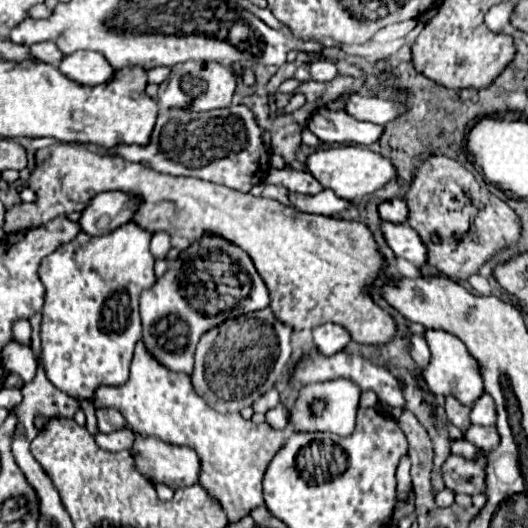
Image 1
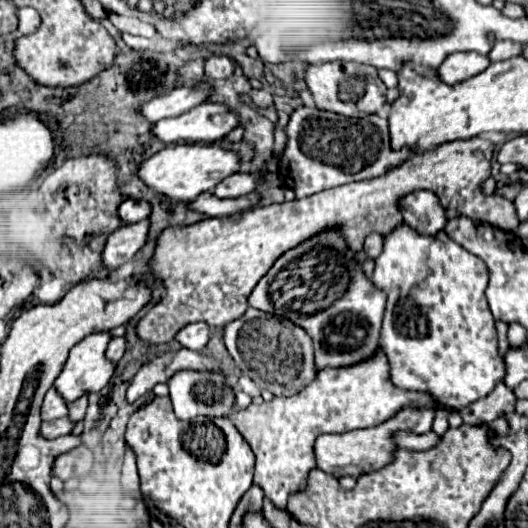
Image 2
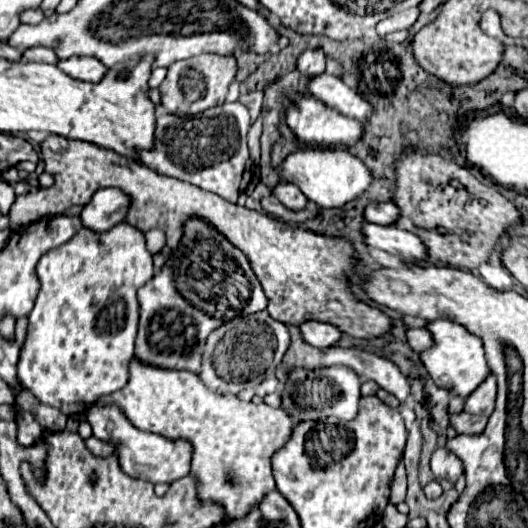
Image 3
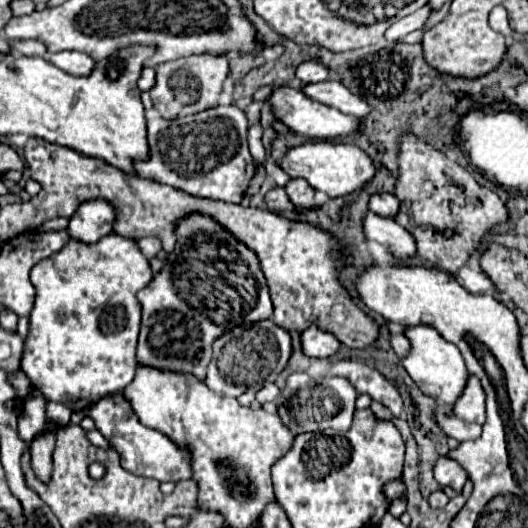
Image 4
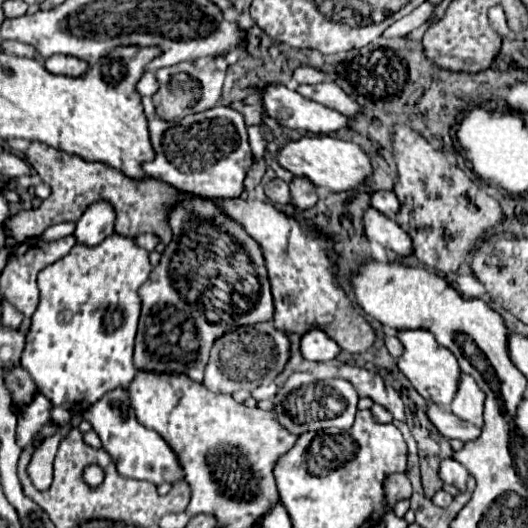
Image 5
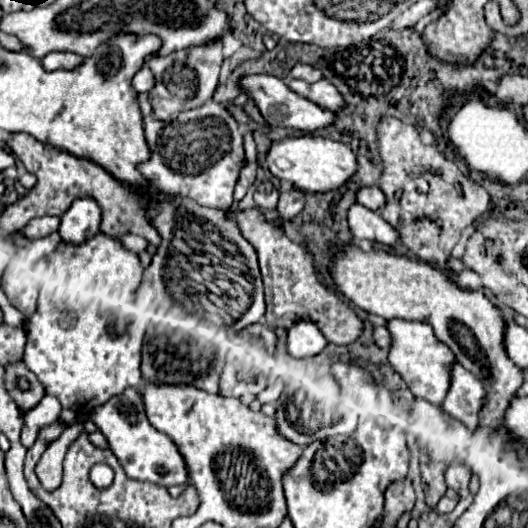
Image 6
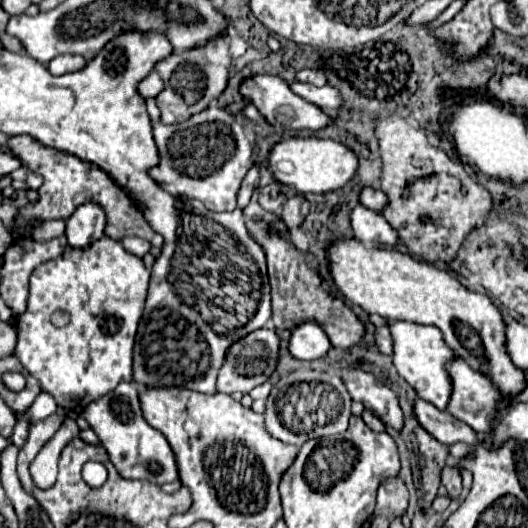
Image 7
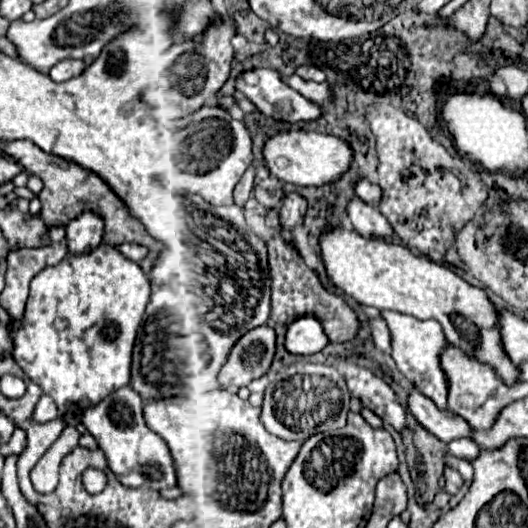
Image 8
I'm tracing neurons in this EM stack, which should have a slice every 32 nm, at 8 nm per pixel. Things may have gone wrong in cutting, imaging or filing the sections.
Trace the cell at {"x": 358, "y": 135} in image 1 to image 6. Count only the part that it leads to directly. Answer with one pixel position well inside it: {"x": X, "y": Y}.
{"x": 283, "y": 108}

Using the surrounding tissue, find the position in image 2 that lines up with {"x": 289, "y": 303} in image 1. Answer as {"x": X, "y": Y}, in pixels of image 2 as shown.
{"x": 230, "y": 302}

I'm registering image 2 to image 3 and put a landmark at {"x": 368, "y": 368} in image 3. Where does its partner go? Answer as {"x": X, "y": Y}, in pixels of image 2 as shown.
{"x": 162, "y": 372}

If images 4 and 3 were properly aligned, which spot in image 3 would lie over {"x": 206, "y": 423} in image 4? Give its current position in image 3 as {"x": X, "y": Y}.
{"x": 203, "y": 421}

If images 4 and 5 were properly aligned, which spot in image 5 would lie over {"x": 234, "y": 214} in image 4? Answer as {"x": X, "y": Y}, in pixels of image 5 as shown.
{"x": 234, "y": 205}

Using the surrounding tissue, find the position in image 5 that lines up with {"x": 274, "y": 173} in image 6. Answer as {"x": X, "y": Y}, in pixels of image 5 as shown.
{"x": 282, "y": 169}

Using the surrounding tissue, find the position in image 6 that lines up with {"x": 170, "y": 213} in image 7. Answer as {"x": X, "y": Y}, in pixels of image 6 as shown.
{"x": 164, "y": 210}

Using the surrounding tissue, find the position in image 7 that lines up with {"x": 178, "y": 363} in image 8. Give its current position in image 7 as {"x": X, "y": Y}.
{"x": 175, "y": 358}

